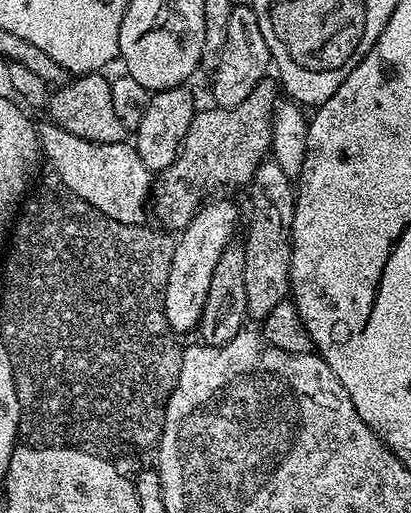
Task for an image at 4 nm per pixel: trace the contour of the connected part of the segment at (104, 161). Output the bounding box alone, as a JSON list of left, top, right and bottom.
[34,120,154,225]

